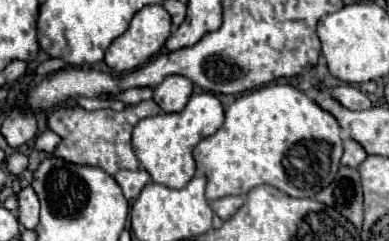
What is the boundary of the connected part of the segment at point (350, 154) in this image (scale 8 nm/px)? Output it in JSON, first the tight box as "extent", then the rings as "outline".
{"extent":[341,139,367,167],"outline":[[[345,139],[345,153],[341,157],[341,165],[359,167],[365,161],[365,157],[367,157],[367,153],[365,153],[365,149],[361,149],[361,145],[357,145],[357,141]]]}

